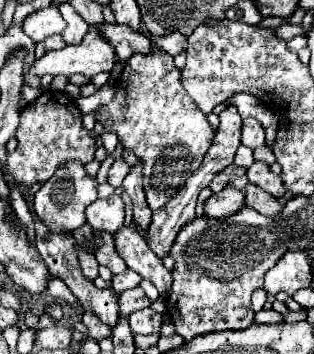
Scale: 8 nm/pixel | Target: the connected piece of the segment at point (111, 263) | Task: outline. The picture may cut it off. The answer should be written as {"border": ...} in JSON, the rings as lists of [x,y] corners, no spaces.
{"border":[[[97,233],[97,235],[103,235],[103,239],[105,239],[105,245],[99,251],[95,251],[95,257],[97,257],[99,265],[109,267],[111,273],[127,271],[127,263],[113,251],[113,237],[109,233]]]}

